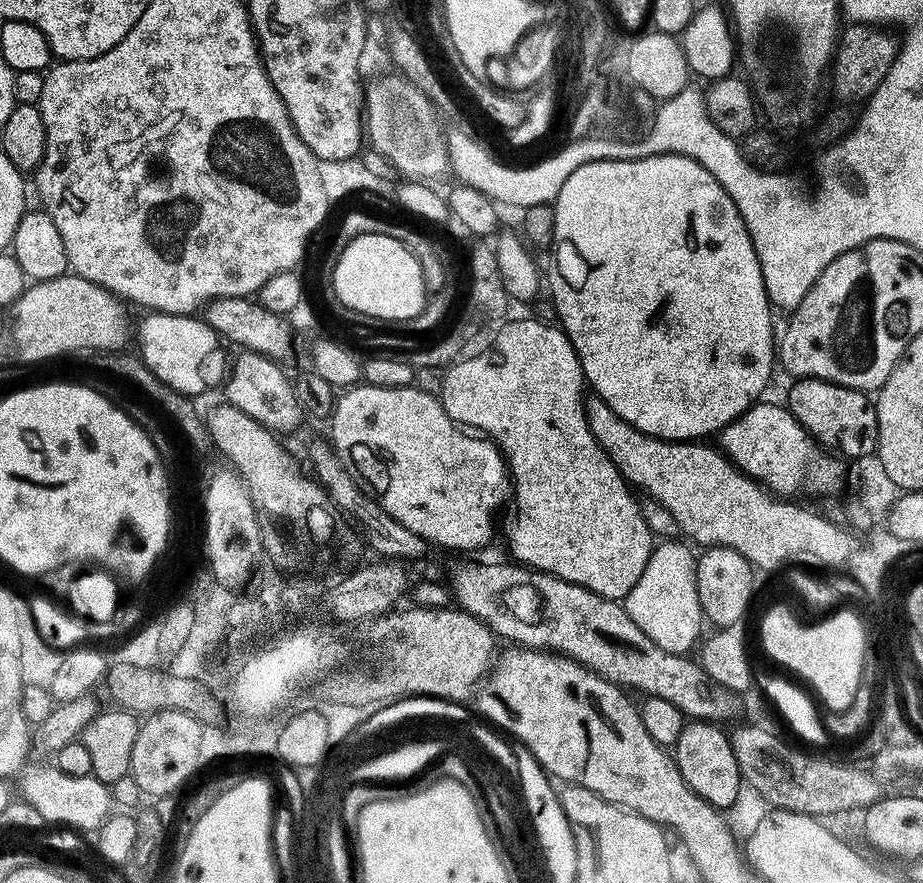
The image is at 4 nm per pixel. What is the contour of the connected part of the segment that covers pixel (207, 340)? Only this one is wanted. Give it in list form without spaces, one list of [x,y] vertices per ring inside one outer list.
[[[152,312],[145,316],[148,317],[140,324],[138,356],[166,386],[184,396],[199,398],[204,392],[204,384],[212,388],[217,383],[217,387],[225,379],[230,364],[227,359],[224,361],[221,337],[203,319],[195,315],[171,316],[165,312]]]

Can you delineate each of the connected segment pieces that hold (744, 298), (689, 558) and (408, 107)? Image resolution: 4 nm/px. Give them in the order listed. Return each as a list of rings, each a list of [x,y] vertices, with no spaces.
[[[651,156],[641,160],[595,160],[570,174],[566,186],[555,198],[556,221],[553,226],[554,247],[552,273],[547,273],[546,284],[552,287],[550,299],[560,315],[559,327],[564,329],[568,341],[580,359],[587,387],[600,396],[630,426],[648,436],[673,442],[696,442],[708,435],[719,434],[726,425],[734,422],[745,410],[761,399],[764,387],[774,368],[774,336],[772,340],[772,315],[774,309],[768,302],[762,278],[762,266],[752,245],[750,234],[738,214],[738,206],[726,190],[698,162],[685,156]]]
[[[668,538],[653,547],[646,570],[642,570],[642,578],[634,582],[634,590],[630,590],[622,603],[634,626],[662,646],[662,650],[688,654],[693,651],[692,647],[697,647],[701,639],[700,623],[704,624],[706,619],[696,588],[697,557],[687,548],[687,543],[684,545],[680,542],[679,539]]]
[[[401,74],[376,76],[372,81],[367,81],[366,87],[363,89],[362,119],[367,143],[370,145],[371,151],[385,156],[389,165],[395,171],[397,168],[401,172],[401,177],[421,182],[436,182],[439,176],[449,175],[448,141],[446,132],[440,129],[440,120],[436,116],[440,117],[435,104]]]

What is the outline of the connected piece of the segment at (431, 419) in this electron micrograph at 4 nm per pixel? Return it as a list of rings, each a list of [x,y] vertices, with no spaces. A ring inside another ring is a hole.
[[[360,382],[347,390],[341,391],[335,397],[335,408],[330,417],[330,425],[332,424],[330,443],[336,450],[336,457],[342,462],[342,466],[346,466],[350,478],[360,487],[361,492],[364,492],[371,500],[376,502],[386,514],[390,514],[390,518],[402,522],[402,526],[406,526],[406,530],[414,530],[414,534],[418,534],[422,539],[427,540],[429,545],[436,547],[437,544],[438,547],[449,548],[452,552],[476,550],[491,540],[494,516],[507,500],[509,503],[511,499],[511,473],[508,471],[504,456],[495,443],[485,437],[465,431],[463,427],[457,425],[455,420],[448,417],[444,405],[433,393],[431,396],[430,393],[423,392],[422,389],[416,387],[379,388],[373,384]]]

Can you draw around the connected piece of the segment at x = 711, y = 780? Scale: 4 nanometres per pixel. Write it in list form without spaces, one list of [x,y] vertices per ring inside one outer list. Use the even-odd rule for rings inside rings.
[[[688,722],[682,734],[678,734],[678,742],[674,746],[674,759],[680,777],[688,783],[690,790],[694,790],[696,796],[721,810],[730,808],[741,784],[732,742],[729,733],[724,731],[721,725],[711,722]]]

